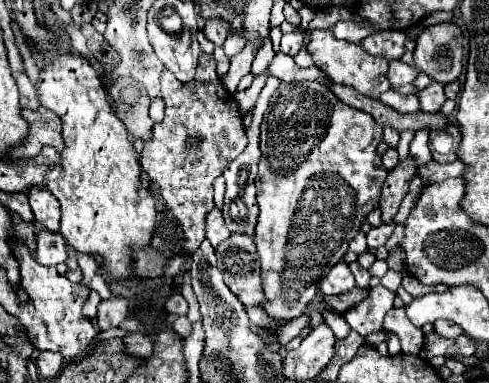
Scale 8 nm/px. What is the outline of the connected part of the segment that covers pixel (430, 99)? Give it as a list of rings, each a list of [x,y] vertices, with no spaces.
[[[435,80],[425,90],[421,90],[417,96],[419,96],[423,112],[439,112],[443,102],[447,100],[443,94],[443,84],[439,84]]]

